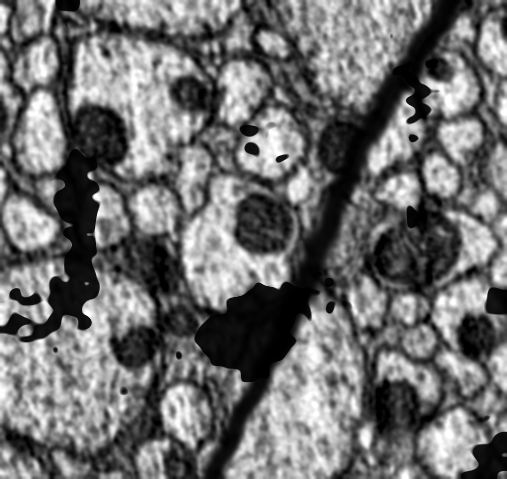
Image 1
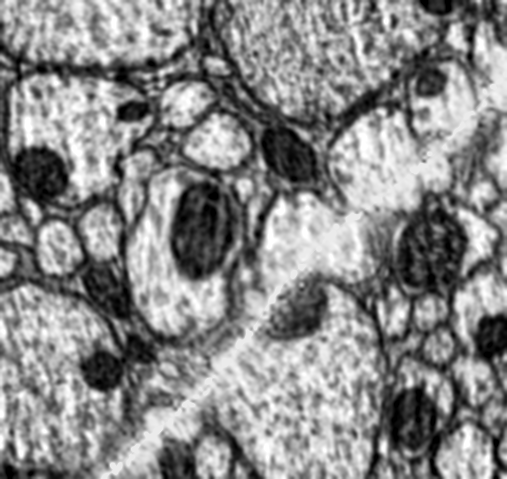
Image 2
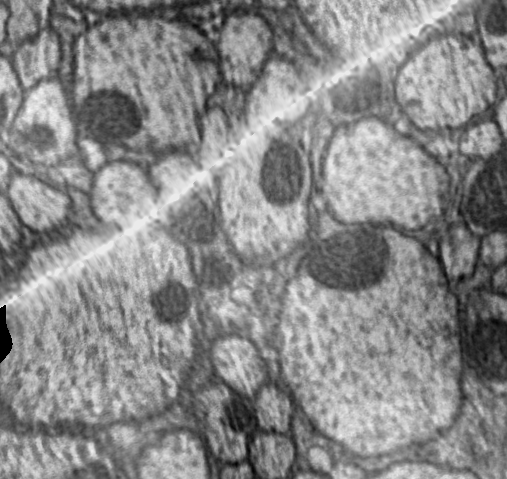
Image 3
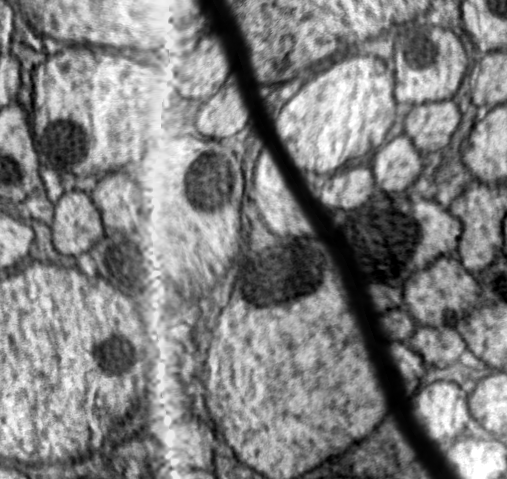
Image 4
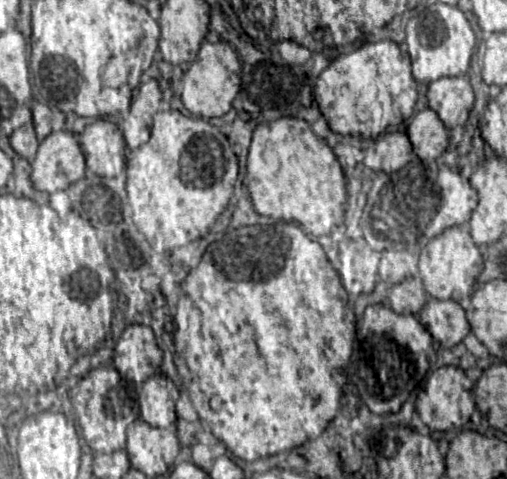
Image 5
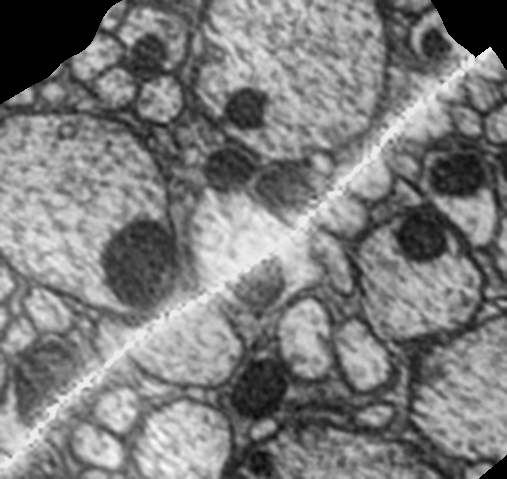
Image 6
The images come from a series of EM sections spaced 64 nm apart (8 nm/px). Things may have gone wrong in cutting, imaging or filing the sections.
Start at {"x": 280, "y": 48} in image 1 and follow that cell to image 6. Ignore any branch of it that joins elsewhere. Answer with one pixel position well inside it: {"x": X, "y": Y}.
{"x": 375, "y": 416}

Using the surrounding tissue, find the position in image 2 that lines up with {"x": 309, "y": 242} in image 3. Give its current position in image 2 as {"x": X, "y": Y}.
{"x": 228, "y": 319}

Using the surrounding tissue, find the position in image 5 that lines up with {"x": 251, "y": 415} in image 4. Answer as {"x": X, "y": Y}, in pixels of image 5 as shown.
{"x": 219, "y": 384}

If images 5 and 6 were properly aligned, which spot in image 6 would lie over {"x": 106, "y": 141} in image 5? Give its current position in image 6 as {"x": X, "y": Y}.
{"x": 341, "y": 218}

